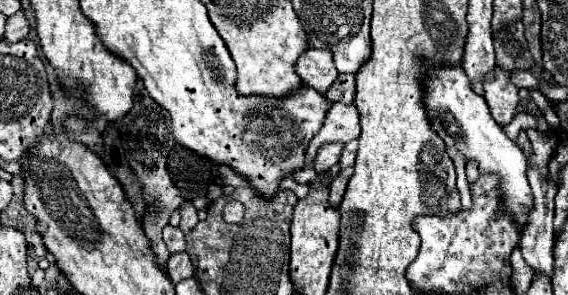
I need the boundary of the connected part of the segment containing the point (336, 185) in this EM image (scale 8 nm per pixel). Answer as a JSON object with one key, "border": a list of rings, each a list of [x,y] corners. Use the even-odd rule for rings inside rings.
{"border":[[[345,168],[345,170],[341,170],[341,172],[337,174],[337,178],[331,182],[331,186],[329,186],[329,202],[331,202],[331,206],[339,206],[339,202],[341,202],[341,198],[343,198],[343,194],[345,194],[345,186],[347,186],[351,174],[353,174],[353,170],[351,170],[351,168]]]}

